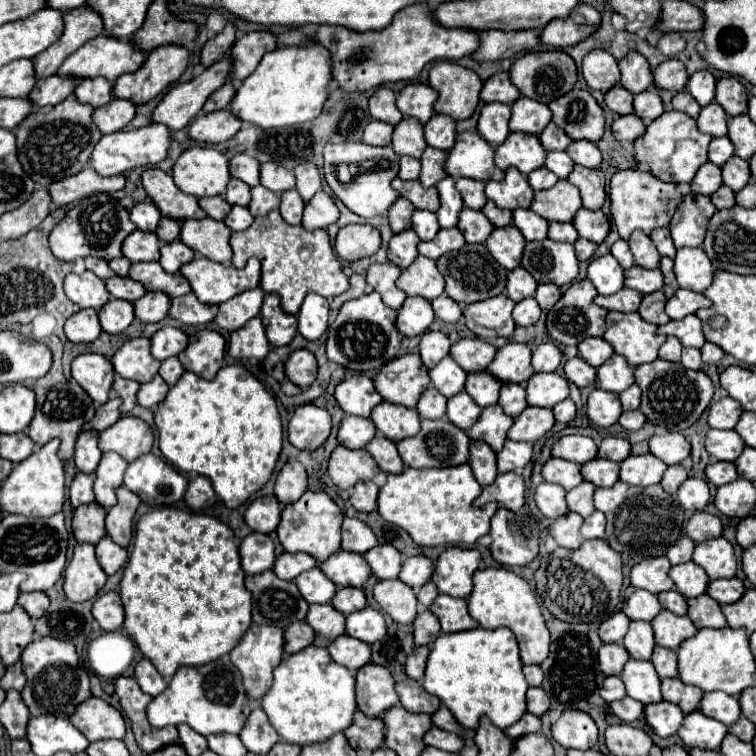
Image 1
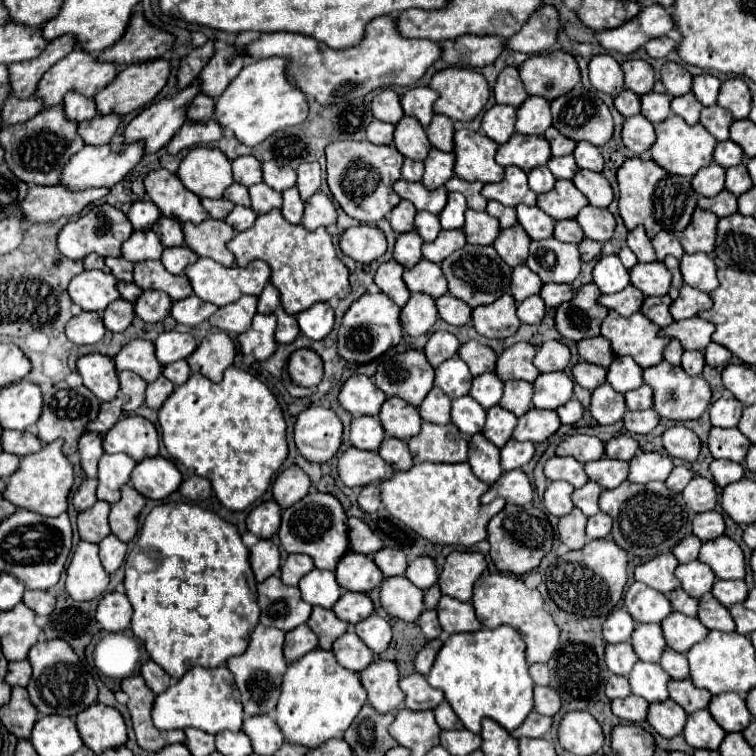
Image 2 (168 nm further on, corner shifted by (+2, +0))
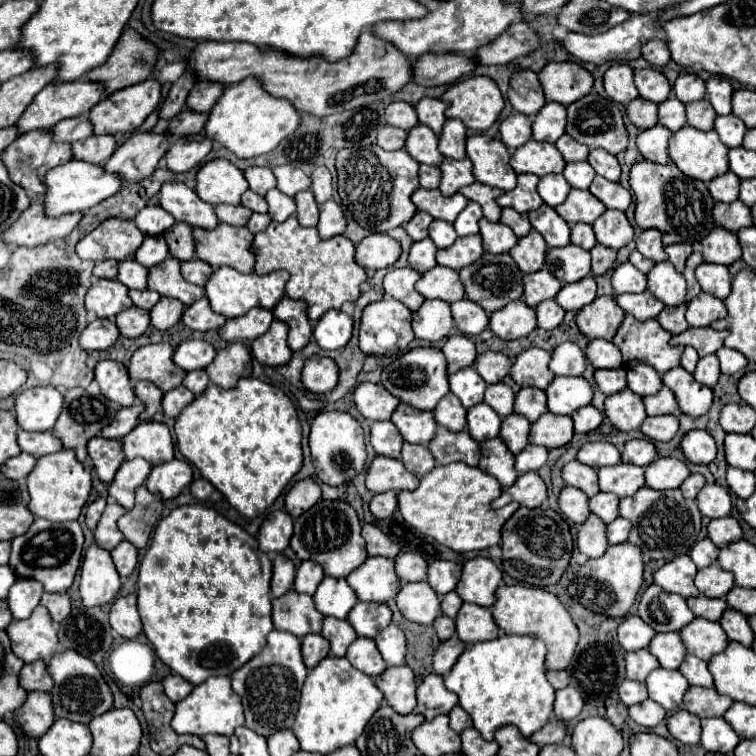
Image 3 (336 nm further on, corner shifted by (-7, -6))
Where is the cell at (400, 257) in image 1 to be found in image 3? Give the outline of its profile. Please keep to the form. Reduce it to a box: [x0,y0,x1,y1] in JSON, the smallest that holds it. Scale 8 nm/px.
[408,238,438,274]

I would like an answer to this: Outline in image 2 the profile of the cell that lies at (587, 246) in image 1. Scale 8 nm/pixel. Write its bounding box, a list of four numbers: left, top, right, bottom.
[579,238,601,262]

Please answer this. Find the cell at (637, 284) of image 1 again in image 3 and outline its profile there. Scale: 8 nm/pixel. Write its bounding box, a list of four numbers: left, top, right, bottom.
[648,262,686,306]

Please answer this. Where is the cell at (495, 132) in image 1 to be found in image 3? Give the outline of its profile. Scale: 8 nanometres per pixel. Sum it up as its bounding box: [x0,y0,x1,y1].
[500,112,532,152]

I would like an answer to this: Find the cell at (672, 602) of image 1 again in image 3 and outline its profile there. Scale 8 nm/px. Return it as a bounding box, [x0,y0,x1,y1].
[688,596,728,620]

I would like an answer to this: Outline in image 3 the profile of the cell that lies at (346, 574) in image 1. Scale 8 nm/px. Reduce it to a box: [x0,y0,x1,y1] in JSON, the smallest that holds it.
[346,556,400,602]

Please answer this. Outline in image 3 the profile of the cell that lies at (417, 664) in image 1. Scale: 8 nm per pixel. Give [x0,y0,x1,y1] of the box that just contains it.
[434,636,464,676]

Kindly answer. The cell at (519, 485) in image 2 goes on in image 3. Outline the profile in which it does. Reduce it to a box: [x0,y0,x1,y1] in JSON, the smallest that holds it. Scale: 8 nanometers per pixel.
[492,472,546,508]

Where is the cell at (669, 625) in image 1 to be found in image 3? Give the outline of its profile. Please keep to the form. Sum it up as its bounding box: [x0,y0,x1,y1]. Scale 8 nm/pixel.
[680,618,728,660]

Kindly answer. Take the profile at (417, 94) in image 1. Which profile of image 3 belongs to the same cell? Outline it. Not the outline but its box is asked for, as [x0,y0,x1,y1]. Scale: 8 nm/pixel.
[416,98,446,134]

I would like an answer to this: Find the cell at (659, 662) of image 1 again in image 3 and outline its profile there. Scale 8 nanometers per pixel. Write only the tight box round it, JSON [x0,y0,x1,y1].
[678,654,712,686]

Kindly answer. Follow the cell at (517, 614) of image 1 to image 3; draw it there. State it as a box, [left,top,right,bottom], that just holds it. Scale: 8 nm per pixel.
[492,586,578,670]

